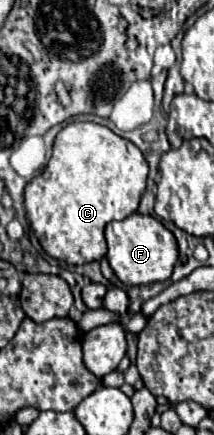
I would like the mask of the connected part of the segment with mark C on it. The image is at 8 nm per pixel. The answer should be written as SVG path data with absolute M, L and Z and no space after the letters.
M95 122L67 124L55 138L53 154L45 170L37 174L25 188L25 212L43 250L49 256L63 260L71 266L101 260L107 254L107 244L103 236L105 226L113 220L123 220L133 212L137 212L137 206L145 192L147 172L149 166L141 150L133 142L113 134L107 126Z

